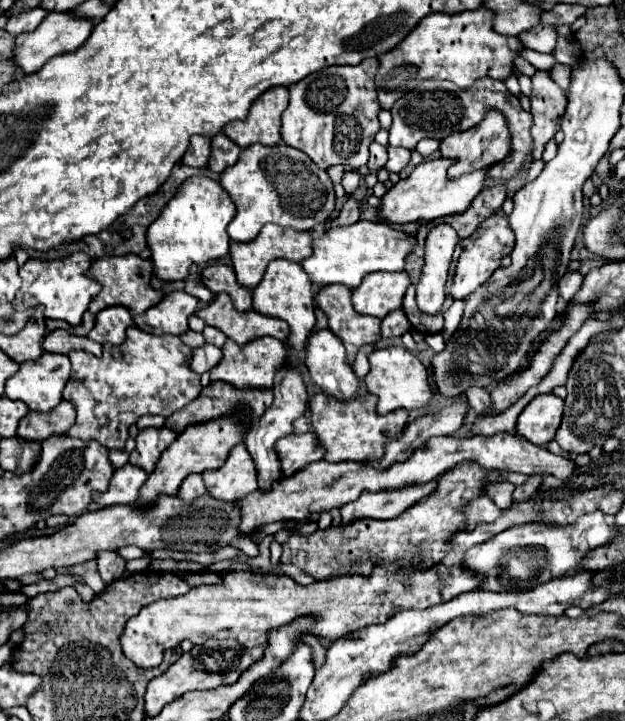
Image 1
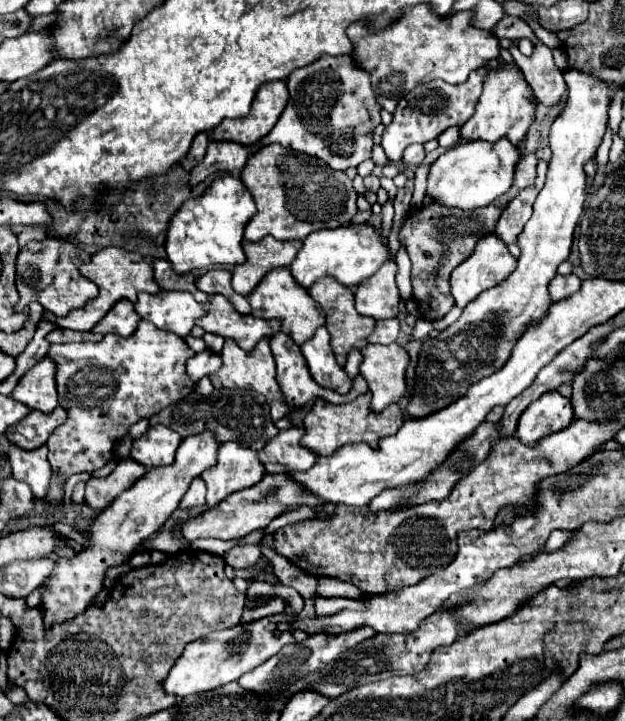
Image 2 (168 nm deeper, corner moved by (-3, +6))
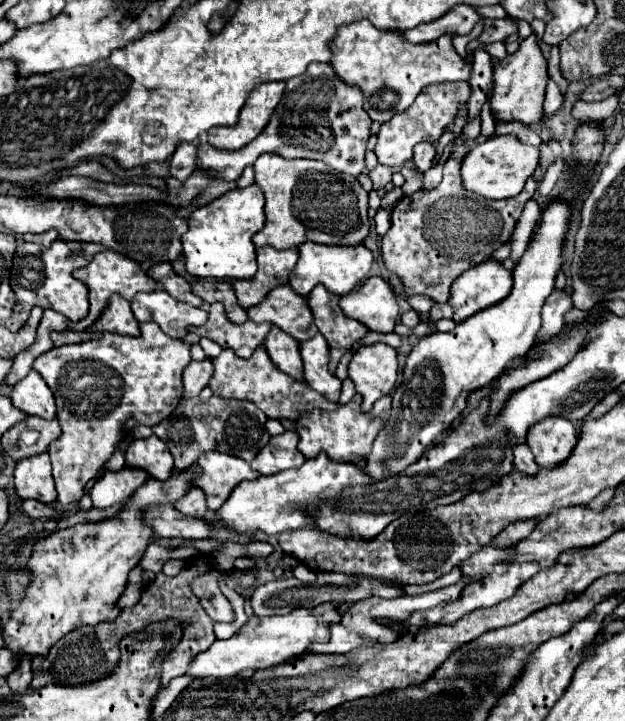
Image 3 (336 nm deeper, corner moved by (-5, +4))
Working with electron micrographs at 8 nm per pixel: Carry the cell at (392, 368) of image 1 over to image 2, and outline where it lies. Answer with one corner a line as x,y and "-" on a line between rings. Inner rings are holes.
398,343
366,345
362,355
364,359
360,363
360,373
368,381
372,393
370,407
376,413
408,395
406,367
410,363
410,355
404,347

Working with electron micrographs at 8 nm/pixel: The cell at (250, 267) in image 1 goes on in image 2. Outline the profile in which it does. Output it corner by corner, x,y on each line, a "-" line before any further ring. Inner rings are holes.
264,237
258,243
244,241
242,249
246,253
246,261
234,267
232,273
232,287
238,293
252,293
266,271
284,265
288,267
296,253
300,251
300,241
276,241
274,237

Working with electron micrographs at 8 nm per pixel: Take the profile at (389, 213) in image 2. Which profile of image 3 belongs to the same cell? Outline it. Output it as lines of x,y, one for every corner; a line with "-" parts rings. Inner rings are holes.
382,277
366,279
358,289
340,299
340,307
344,315
376,333
392,333
400,317
394,293

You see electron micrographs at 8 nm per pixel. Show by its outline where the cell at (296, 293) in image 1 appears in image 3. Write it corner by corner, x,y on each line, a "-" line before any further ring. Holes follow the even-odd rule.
284,285
276,287
276,291
270,291
262,303
246,309
246,313
254,323
268,321
278,325
296,341
306,341
318,333
314,331
312,311
308,311
306,305
308,303
304,297
296,295
290,285

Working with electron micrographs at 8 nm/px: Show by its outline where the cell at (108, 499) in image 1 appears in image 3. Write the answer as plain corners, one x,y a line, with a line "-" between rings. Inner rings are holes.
124,467
120,471
104,471
102,477
90,489
90,497
96,509
106,509
118,501
126,501
134,491
148,481
148,473
140,469

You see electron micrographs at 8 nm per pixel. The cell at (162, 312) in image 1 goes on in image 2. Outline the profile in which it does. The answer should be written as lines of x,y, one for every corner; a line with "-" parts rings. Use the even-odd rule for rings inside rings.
160,291
160,293
156,293
156,295
140,293
134,307
136,307
136,313
138,313
142,319
154,323
158,329
172,331
172,333
176,333
178,337
186,337
186,335
192,331
194,321
196,321
198,317
202,317
202,313
206,313
204,307
202,307
188,291

